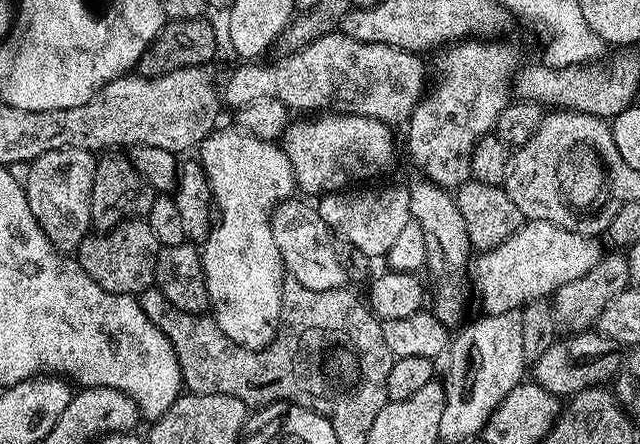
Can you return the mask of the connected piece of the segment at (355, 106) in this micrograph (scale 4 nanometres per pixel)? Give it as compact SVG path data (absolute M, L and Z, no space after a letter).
M342 32L327 34L314 40L314 44L306 44L306 48L281 57L281 62L276 62L273 66L240 64L225 80L224 86L222 82L222 102L225 107L239 108L258 100L273 98L293 111L361 114L367 118L376 118L380 122L404 124L414 112L426 89L426 62L420 58L423 57L419 53L394 48L390 44L366 44L348 38Z

